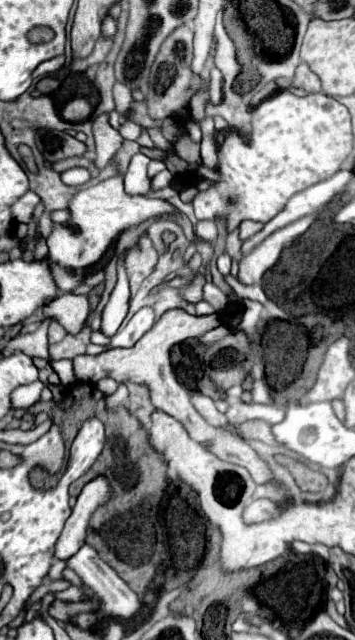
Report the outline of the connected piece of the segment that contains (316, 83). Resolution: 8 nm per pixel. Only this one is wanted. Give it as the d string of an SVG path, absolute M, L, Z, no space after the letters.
M300 63L296 69L296 75L292 79L292 87L304 89L308 93L316 93L316 91L320 91L320 79L306 63Z

